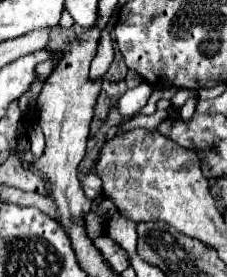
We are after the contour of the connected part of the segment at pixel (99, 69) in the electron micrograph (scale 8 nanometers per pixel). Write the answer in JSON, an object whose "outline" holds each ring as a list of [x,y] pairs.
{"outline":[[[110,21],[102,31],[102,37],[98,41],[96,57],[92,59],[92,65],[90,65],[90,81],[96,81],[96,79],[104,77],[104,73],[108,71],[108,67],[114,59],[114,49],[112,49],[112,41],[110,41],[112,27],[114,27],[114,21]]]}

